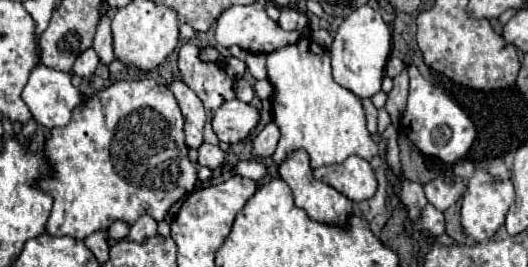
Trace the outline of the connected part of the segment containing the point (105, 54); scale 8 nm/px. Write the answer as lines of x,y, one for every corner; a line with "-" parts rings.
102,17
96,37
94,37
94,51
100,57
100,63
108,67
116,55
114,55
114,45
112,45
112,31
110,31
110,17

